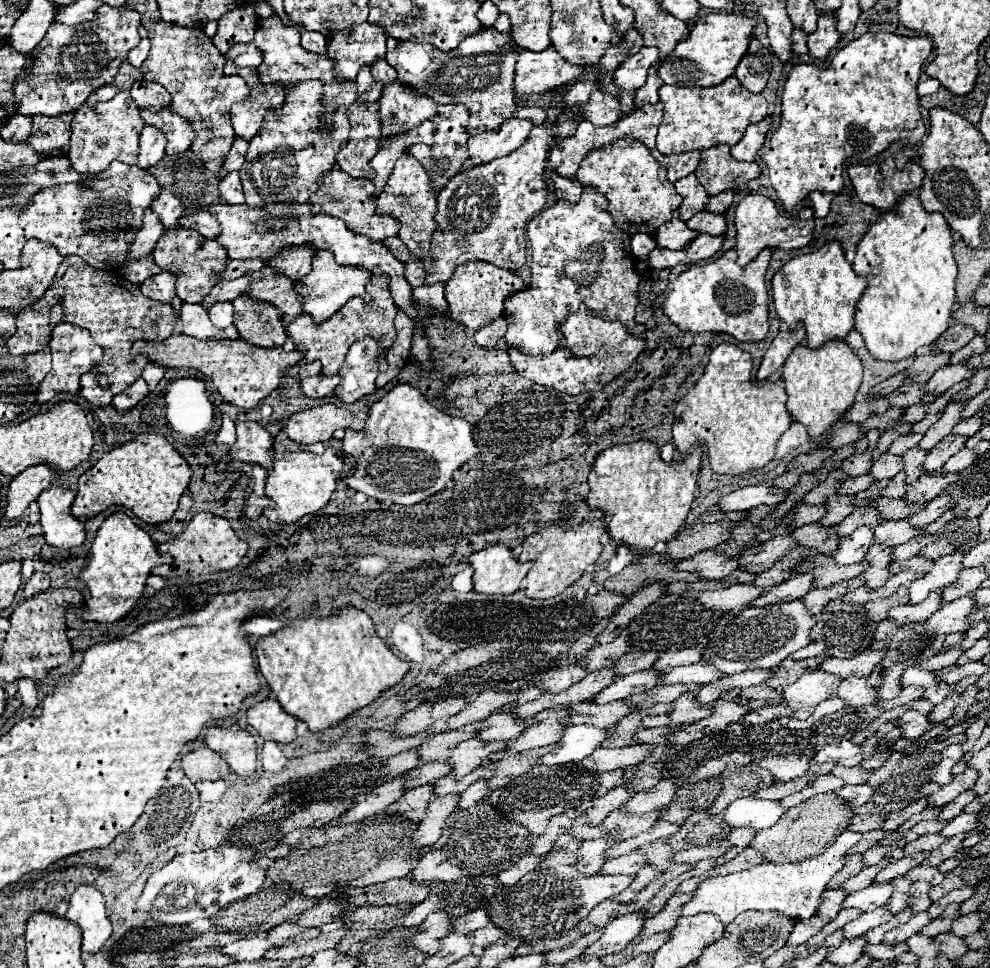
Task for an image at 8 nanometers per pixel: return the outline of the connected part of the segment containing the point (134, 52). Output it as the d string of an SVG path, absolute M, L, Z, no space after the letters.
M140 26L140 44L128 52L128 62L130 62L134 68L140 68L142 62L146 60L146 56L148 56L148 50L150 50L150 40L148 40L146 28Z

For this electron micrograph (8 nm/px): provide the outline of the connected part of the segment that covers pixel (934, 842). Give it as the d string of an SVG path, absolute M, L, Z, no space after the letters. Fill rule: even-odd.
M928 834L928 836L920 836L918 840L914 842L908 842L904 846L904 854L914 854L914 852L924 852L924 850L934 850L938 848L940 844L944 844L948 838L946 836L940 836L940 834Z

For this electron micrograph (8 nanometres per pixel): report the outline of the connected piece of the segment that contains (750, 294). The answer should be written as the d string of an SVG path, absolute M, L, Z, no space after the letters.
M728 250L722 258L708 264L690 266L682 272L670 296L664 302L664 314L680 328L690 332L722 332L740 342L760 342L768 334L768 286L766 270L772 260L772 250L760 252L748 266L736 264L736 252Z

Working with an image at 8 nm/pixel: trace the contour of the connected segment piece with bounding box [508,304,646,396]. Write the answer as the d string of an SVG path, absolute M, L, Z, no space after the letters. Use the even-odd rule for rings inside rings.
M580 304L576 312L566 316L566 320L562 320L560 332L564 338L560 340L558 348L552 354L530 356L530 354L520 352L514 346L508 348L508 354L510 354L510 362L514 370L520 372L524 378L540 386L572 394L572 396L582 394L582 392L600 392L616 376L624 374L632 366L632 362L638 358L638 354L644 352L646 348L646 340L630 334L626 324L618 320L606 322L602 318L596 318L590 314L590 310L584 304Z

